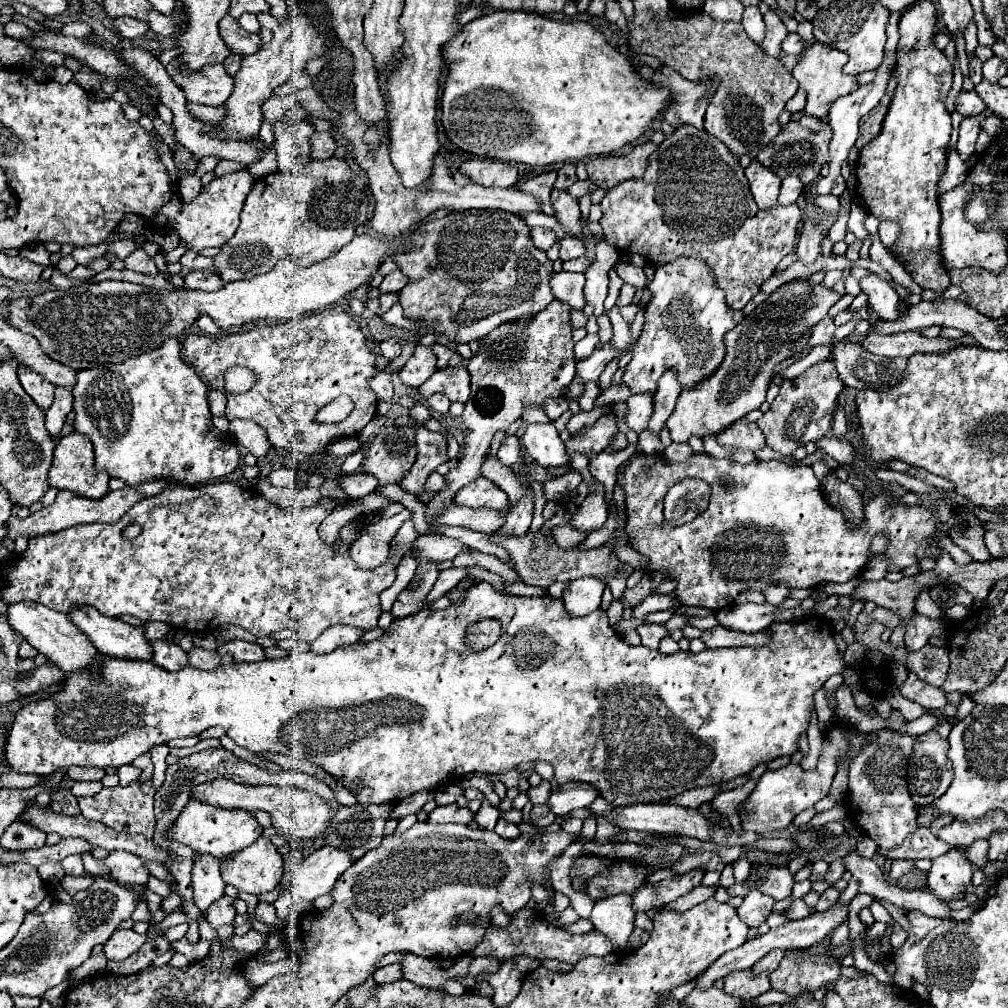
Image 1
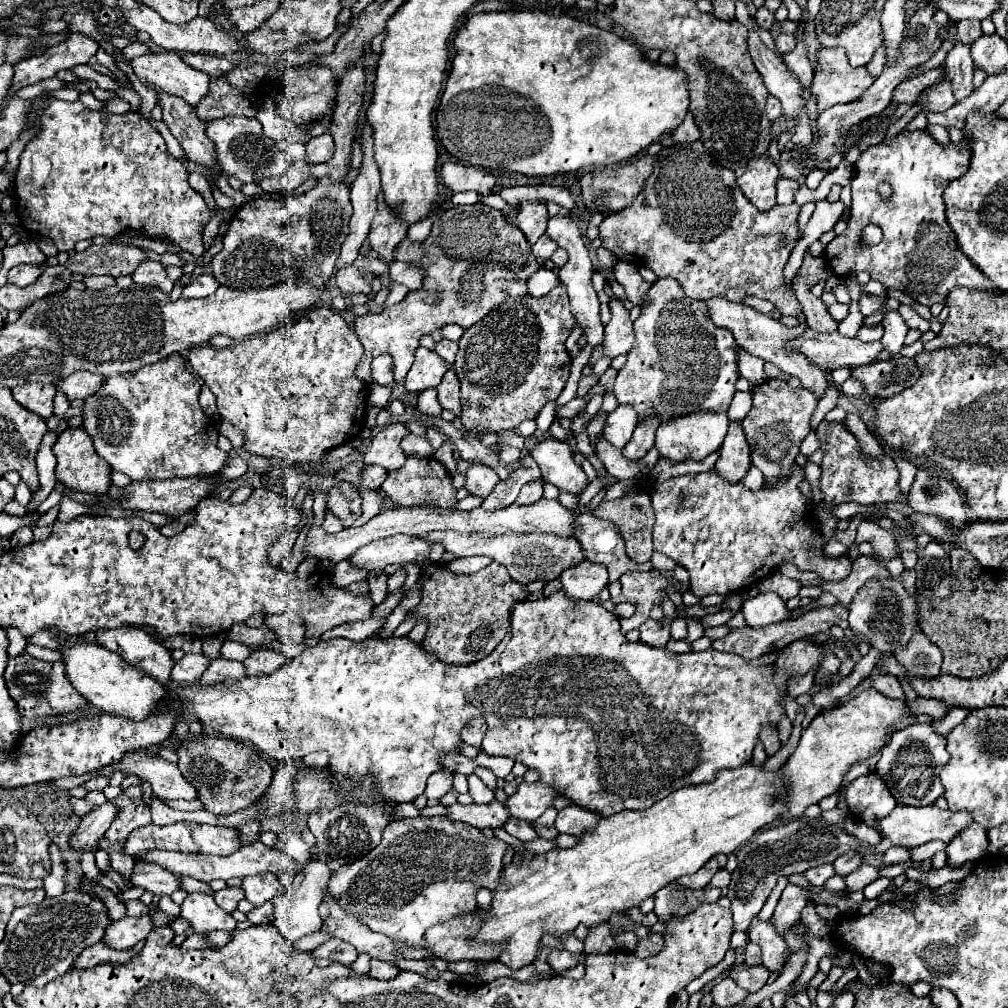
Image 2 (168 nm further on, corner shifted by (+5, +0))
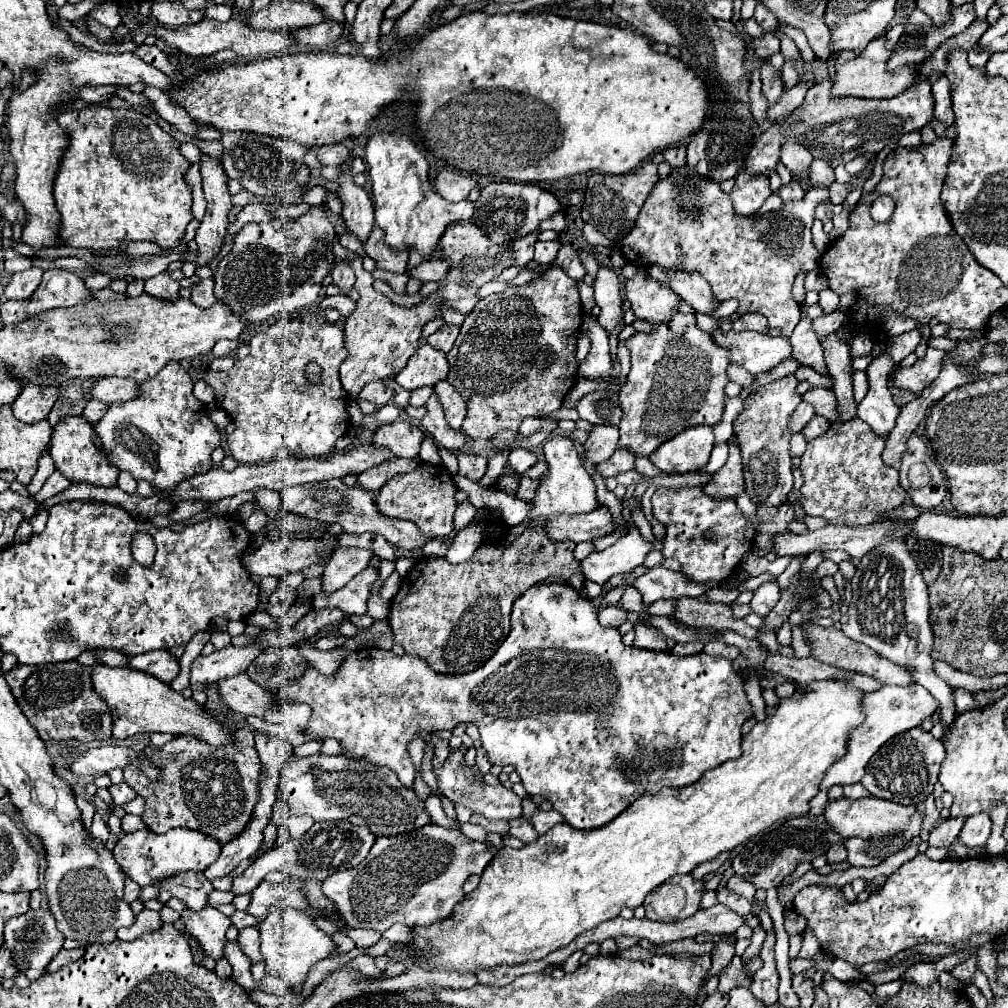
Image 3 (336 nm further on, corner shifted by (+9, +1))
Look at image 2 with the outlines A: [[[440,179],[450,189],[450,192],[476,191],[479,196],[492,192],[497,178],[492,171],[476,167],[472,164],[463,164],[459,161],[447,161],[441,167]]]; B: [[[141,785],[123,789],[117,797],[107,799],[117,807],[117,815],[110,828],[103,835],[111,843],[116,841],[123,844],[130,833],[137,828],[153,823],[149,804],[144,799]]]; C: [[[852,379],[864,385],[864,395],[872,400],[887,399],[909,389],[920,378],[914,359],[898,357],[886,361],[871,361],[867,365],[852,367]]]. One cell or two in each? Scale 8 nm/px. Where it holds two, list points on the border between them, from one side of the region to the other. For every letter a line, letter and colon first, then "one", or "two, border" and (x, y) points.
A: one
B: one
C: one

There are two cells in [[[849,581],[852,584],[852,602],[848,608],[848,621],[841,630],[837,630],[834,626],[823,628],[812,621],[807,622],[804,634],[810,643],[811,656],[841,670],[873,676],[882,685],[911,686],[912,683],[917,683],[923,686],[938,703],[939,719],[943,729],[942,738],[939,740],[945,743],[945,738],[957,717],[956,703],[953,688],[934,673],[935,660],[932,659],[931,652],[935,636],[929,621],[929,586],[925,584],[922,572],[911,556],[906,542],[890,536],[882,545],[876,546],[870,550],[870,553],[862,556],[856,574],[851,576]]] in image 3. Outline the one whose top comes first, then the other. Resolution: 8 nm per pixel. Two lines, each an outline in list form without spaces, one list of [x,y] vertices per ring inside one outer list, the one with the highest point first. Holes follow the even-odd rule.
[[[890,536],[882,545],[862,556],[856,574],[849,581],[852,584],[852,602],[848,608],[848,621],[841,627],[842,633],[894,664],[905,667],[910,671],[913,683],[926,688],[938,703],[943,729],[939,740],[945,743],[957,717],[956,703],[953,688],[934,673],[935,660],[931,652],[935,636],[929,621],[929,586],[925,584],[906,542]]]
[[[810,621],[806,624],[806,634],[809,647],[811,648],[811,656],[817,658],[820,662],[830,663],[830,666],[836,666],[841,670],[852,671],[860,674],[866,674],[877,678],[882,685],[897,685],[897,686],[911,686],[913,683],[912,676],[909,670],[905,667],[894,664],[894,662],[883,658],[880,654],[875,653],[868,646],[847,638],[841,630],[837,630],[834,626],[831,628],[823,628],[814,622]]]

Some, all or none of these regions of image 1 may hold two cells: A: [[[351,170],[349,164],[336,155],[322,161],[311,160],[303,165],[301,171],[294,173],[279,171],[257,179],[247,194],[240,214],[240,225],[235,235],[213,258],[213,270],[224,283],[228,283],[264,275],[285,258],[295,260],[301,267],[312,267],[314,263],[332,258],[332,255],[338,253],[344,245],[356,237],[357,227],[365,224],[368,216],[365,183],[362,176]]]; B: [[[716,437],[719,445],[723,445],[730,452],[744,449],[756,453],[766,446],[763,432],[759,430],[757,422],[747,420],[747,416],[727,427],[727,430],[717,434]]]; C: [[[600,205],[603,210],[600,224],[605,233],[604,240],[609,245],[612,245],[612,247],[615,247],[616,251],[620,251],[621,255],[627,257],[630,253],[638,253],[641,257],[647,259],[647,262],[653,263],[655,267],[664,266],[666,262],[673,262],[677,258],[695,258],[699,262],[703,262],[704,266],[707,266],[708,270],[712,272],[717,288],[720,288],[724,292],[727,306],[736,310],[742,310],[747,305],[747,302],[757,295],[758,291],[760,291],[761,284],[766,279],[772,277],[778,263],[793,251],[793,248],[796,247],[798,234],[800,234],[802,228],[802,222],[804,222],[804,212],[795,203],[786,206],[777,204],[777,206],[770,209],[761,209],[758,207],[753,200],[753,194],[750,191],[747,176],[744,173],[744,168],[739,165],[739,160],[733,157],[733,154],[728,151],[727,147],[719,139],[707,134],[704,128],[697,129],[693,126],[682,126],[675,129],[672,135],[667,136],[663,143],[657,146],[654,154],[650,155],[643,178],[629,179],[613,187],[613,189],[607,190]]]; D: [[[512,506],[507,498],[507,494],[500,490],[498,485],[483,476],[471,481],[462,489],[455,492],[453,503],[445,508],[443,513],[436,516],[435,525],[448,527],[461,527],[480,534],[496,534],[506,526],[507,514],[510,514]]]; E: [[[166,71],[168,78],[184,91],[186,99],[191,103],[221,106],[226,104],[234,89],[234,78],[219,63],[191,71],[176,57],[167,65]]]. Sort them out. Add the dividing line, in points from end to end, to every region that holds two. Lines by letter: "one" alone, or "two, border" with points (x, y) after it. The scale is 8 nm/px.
A: one
B: one
C: one
D: two, border (453, 503), (470, 507), (494, 508), (503, 508), (509, 504)
E: one

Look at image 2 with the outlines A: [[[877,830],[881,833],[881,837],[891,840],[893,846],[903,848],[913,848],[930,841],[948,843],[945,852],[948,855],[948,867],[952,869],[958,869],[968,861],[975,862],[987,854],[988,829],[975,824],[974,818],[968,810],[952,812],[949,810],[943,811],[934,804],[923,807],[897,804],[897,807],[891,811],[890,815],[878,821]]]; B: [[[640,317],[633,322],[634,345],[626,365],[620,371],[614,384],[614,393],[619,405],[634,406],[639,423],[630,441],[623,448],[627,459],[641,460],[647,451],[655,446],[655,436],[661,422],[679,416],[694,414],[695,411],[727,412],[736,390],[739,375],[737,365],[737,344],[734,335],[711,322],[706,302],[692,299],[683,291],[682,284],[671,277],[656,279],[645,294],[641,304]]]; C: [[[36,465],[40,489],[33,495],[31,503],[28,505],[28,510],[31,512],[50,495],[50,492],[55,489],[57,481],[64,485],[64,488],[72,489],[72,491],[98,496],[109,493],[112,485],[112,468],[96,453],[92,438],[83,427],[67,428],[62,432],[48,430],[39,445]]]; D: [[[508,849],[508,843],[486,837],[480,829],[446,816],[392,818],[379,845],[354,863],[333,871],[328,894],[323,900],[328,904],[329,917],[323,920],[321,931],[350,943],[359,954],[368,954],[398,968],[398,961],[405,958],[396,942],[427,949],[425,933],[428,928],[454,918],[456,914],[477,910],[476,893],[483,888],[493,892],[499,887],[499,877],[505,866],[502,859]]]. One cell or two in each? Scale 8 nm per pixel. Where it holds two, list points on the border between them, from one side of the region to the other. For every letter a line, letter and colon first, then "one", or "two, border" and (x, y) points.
A: two, border (974, 824), (956, 834), (949, 841), (949, 844)
B: two, border (640, 421), (653, 413), (661, 421)
C: two, border (59, 432), (51, 446), (56, 461), (54, 476), (57, 480)
D: two, border (328, 894), (339, 906), (361, 920), (370, 929), (387, 934), (395, 942)

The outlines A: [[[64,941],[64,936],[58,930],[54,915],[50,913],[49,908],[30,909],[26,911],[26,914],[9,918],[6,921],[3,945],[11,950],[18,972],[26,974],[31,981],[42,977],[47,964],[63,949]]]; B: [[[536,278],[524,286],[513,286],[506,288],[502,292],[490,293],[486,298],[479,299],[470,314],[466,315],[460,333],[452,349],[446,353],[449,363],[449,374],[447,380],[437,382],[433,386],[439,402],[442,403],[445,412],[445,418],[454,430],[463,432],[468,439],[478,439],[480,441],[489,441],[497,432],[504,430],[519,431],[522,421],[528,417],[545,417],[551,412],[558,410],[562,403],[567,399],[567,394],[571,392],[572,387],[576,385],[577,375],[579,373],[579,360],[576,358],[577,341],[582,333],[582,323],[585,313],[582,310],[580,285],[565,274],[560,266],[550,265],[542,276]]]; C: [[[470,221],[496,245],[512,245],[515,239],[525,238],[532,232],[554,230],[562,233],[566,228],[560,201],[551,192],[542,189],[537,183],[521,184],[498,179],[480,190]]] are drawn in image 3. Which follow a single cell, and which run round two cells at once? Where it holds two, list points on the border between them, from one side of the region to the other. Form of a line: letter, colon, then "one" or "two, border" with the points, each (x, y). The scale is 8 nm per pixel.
A: one
B: two, border (447, 380), (466, 405), (466, 414), (461, 426), (463, 431)
C: two, border (560, 211), (545, 219), (539, 225), (540, 230)

